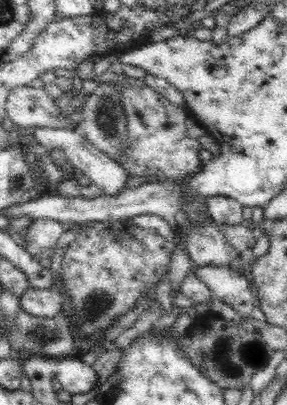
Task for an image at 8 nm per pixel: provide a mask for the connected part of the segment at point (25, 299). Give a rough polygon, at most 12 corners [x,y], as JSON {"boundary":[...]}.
{"boundary":[[57,284],[50,290],[27,288],[21,311],[33,319],[58,315],[63,299]]}

